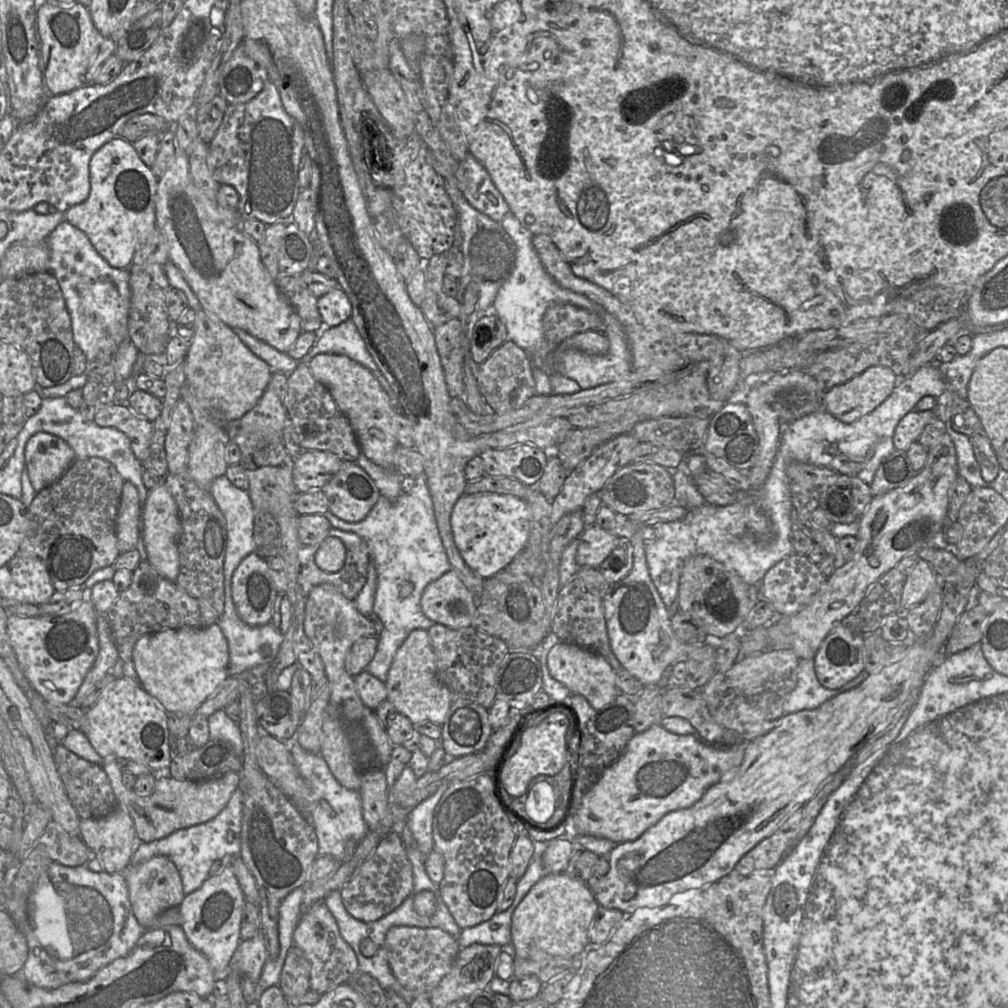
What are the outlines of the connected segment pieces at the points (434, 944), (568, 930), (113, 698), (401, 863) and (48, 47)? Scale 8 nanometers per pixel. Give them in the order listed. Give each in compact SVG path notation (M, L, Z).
M391 927L386 934L384 948L393 975L415 998L430 996L443 977L450 972L460 951L458 939L437 927Z
M568 873L545 874L515 909L511 922L514 958L529 959L536 953L574 958L589 946L588 929L600 905L585 881Z
M121 677L108 684L95 705L87 710L86 732L83 733L103 759L130 759L147 766L152 772L160 771L169 768L172 761L167 716L168 712L143 687L130 678Z
M395 829L380 840L372 855L340 893L343 905L352 917L363 922L373 922L399 907L412 889L412 864L407 857L403 841Z
M44 2L38 6L36 16L42 75L48 90L54 95L60 95L92 84L102 64L114 54L116 43L96 29L88 8L78 2L67 7Z

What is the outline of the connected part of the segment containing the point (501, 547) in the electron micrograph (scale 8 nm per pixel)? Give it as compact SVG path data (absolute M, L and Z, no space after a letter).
M478 492L463 494L450 517L453 538L466 564L483 579L504 570L524 550L531 530L531 512L524 499L514 495Z

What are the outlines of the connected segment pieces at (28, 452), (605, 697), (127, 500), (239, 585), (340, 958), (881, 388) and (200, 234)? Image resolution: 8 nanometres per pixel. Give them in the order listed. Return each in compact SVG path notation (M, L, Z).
M36 433L25 447L25 469L36 493L60 479L75 460L74 450L48 433Z
M562 641L556 644L548 654L547 665L555 680L572 694L585 697L594 709L603 708L622 694L615 684L615 670L610 664L602 656L578 645Z
M125 481L116 517L115 531L120 553L136 548L139 538L141 506L137 488Z
M255 552L247 555L233 573L231 588L237 613L246 624L271 622L278 593L265 559Z
M325 903L313 907L301 916L293 934L294 946L301 949L311 964L310 990L324 994L347 983L358 970L354 950L342 938L337 922Z
M871 366L849 381L836 385L823 394L823 409L844 423L852 423L870 413L892 393L899 377L887 366Z
M177 146L177 155L167 168L163 176L161 176L158 179L155 197L156 226L161 229L166 238L168 244L169 260L171 260L181 270L185 279L187 280L188 284L194 291L195 295L197 296L201 303L202 308L205 311L207 311L212 316L222 321L229 327L241 328L250 333L251 335L253 335L254 337L271 345L278 351L287 353L290 347L294 344L294 342L297 340L297 338L302 332L299 317L296 314L290 302L284 297L284 295L279 290L276 281L270 276L270 274L264 267L260 258L258 242L254 241L249 236L247 236L239 227L227 226L221 220L217 211L218 209L219 207L217 205L208 200L206 196L203 195L200 191L198 191L194 186L189 173L189 157L184 151L178 150Z

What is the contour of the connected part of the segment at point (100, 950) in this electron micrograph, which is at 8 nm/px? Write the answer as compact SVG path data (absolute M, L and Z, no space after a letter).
M52 862L45 874L37 881L30 896L30 920L35 937L43 949L39 951L38 947L35 950L29 950L27 960L20 972L21 977L28 983L45 989L56 989L60 986L82 982L91 978L99 969L113 960L125 955L137 942L138 938L145 930L137 922L129 900L127 882L122 873L109 874L106 872L94 873L86 868L86 866L68 867L56 862Z

